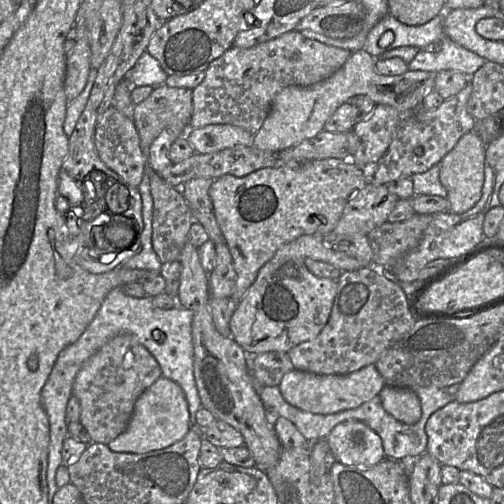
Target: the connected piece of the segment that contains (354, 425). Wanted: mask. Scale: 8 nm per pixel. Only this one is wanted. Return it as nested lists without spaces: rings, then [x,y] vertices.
[[[360,421],[335,426],[327,443],[335,461],[346,466],[371,467],[386,458],[380,436]]]

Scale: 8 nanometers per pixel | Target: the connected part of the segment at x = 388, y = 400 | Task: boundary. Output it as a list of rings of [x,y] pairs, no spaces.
[[[384,386],[379,393],[384,410],[404,424],[417,423],[422,415],[416,393],[408,388]]]

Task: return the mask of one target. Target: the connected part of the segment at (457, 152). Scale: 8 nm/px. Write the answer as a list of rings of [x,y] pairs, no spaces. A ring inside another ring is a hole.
[[[475,132],[465,134],[439,163],[440,182],[447,190],[448,210],[454,214],[462,214],[470,210],[481,198],[484,184],[486,145]]]

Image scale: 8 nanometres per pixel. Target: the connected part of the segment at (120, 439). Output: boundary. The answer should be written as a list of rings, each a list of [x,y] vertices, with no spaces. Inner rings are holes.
[[[161,376],[139,396],[126,429],[107,446],[113,452],[148,453],[178,442],[190,429],[191,417],[182,388]]]

